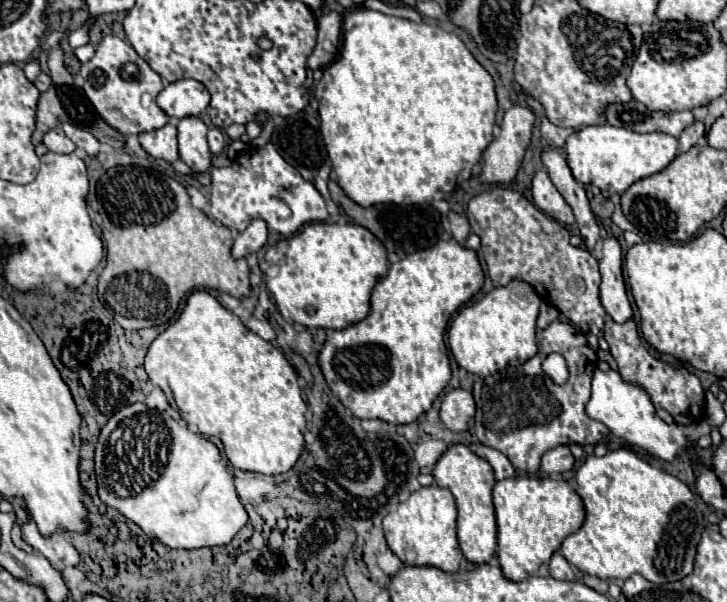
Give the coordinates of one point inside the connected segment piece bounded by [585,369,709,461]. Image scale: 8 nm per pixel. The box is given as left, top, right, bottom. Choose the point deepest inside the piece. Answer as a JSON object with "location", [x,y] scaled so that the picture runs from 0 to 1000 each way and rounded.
{"location":[860,679]}

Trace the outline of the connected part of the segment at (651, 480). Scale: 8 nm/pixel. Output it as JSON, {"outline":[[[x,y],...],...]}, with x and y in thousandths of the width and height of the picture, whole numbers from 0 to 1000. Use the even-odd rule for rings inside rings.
{"outline":[[[849,746],[849,749],[838,749],[835,756],[829,759],[810,759],[794,782],[794,819],[799,822],[802,836],[805,836],[805,869],[796,882],[785,885],[783,892],[777,892],[777,899],[772,902],[772,922],[777,922],[777,929],[783,935],[788,935],[791,942],[796,942],[796,949],[802,952],[810,952],[810,955],[818,955],[824,962],[865,962],[871,952],[879,952],[884,955],[890,965],[895,968],[920,968],[920,965],[934,965],[939,962],[942,955],[948,955],[953,949],[953,935],[956,935],[956,919],[959,919],[959,902],[964,895],[964,885],[970,879],[970,865],[967,865],[967,852],[961,849],[959,842],[959,832],[956,832],[956,822],[948,816],[948,809],[942,802],[937,802],[931,792],[909,782],[909,779],[901,779],[898,772],[893,772],[890,766],[879,762],[871,749],[865,746]]]}

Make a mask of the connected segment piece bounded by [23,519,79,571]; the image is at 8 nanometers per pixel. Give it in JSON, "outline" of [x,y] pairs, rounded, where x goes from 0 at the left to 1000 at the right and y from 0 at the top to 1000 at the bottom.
{"outline":[[[43,862],[32,875],[32,895],[48,915],[54,915],[59,925],[65,925],[67,935],[78,949],[87,949],[89,942],[106,942],[106,935],[109,935],[109,919],[100,909],[100,902],[92,895],[92,889],[78,885],[70,892],[56,892],[56,885],[51,882],[51,872]]]}

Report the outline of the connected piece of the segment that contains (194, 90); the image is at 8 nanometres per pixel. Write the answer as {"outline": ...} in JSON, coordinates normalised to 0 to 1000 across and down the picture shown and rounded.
{"outline":[[[246,131],[230,138],[216,158],[216,174],[232,191],[252,198],[254,191],[276,191],[287,174],[287,151],[268,131]]]}

